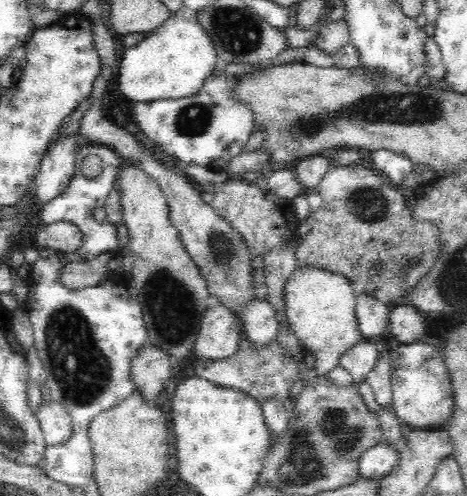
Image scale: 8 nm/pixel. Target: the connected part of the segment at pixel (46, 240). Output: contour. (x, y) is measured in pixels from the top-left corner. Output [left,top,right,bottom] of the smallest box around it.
[38,222,82,252]

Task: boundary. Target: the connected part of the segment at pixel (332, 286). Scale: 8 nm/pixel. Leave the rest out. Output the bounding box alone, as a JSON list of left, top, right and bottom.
[284,266,366,376]

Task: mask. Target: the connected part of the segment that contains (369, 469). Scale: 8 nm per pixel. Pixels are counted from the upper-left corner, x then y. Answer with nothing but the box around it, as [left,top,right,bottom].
[358,442,400,480]

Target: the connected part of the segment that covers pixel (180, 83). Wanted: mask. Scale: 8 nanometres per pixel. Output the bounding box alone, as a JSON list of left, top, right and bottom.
[120,12,218,102]

